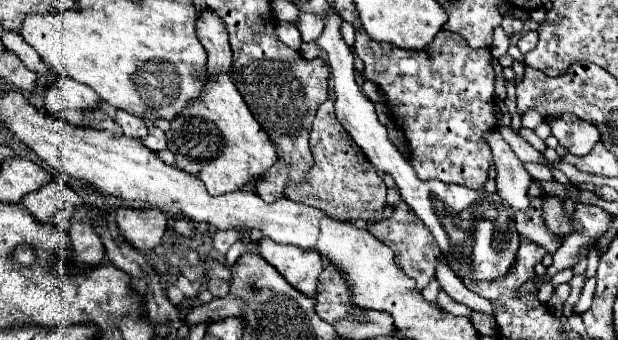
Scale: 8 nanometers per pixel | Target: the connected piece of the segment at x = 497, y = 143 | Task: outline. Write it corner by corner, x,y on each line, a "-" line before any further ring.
499,130
487,132
485,142
493,152
493,162
497,168
497,194
511,204
515,210
529,210
527,190
531,184
531,176
523,168
523,162
515,156
511,146
503,140

